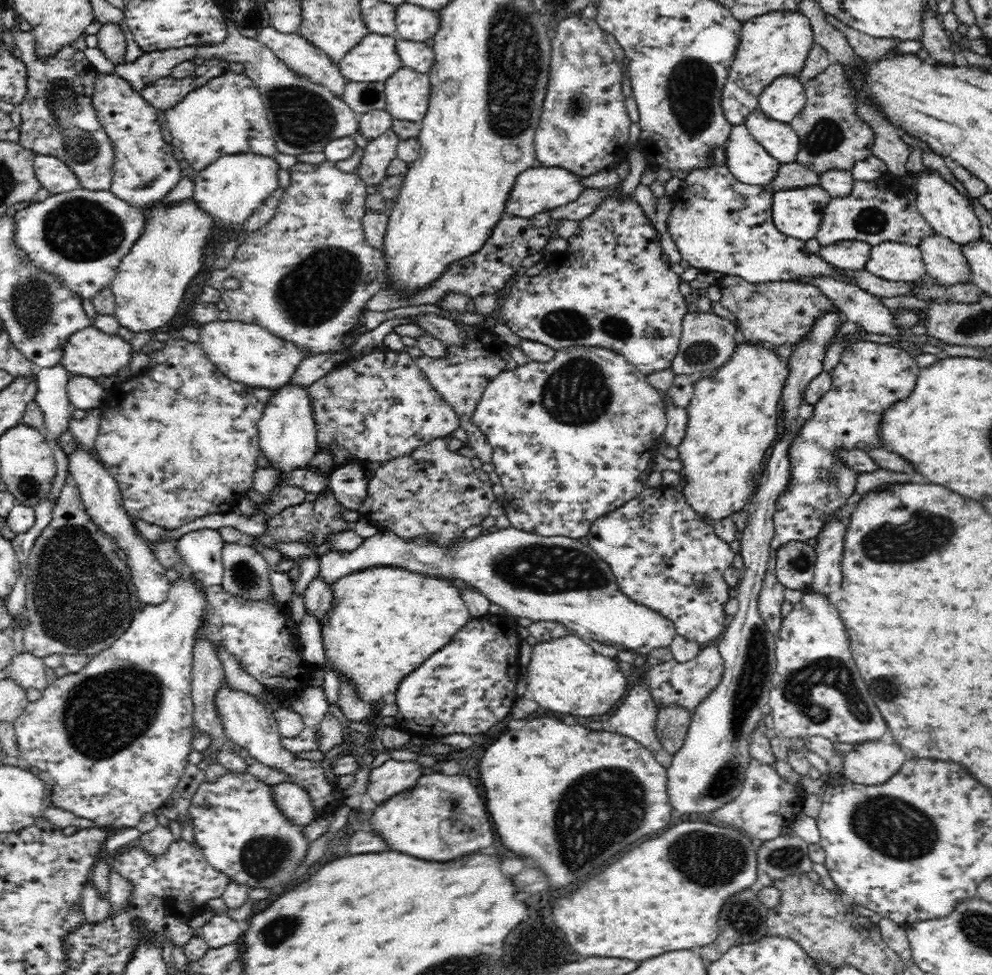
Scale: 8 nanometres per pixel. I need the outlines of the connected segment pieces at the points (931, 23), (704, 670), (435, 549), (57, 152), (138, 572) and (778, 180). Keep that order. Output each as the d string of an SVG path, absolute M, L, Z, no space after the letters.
M929 8L925 12L924 26L925 29L922 32L922 38L920 38L923 49L934 58L934 62L952 64L954 56L957 55L951 50L953 44L950 34L945 31L940 19Z
M705 645L694 658L686 662L677 662L677 659L672 658L666 662L655 663L646 673L651 700L654 701L655 708L678 705L694 712L719 684L723 672L724 660L714 645Z
M508 527L498 529L498 532L492 532L486 536L478 536L472 542L458 542L452 548L440 548L440 546L428 544L424 538L417 538L417 535L406 539L398 535L396 531L384 530L364 539L362 544L352 551L330 551L319 556L318 560L318 576L330 586L340 578L366 570L370 566L400 566L400 568L420 572L420 574L430 574L436 578L452 578L452 580L458 578L464 584L486 595L491 604L501 608L504 616L514 616L525 621L526 624L539 620L559 622L573 630L574 634L579 637L591 638L606 646L630 650L640 659L654 649L668 647L671 640L677 635L675 624L669 618L650 607L630 600L626 594L622 593L616 584L610 565L606 564L606 561L602 560L602 557L599 557L589 544L580 542L580 539L543 537L529 531L518 530L517 527Z
M30 32L14 34L16 47L22 52L22 61L28 71L26 98L19 105L22 115L19 126L19 143L38 155L59 158L69 166L86 190L109 190L113 177L113 143L101 125L95 108L96 67L85 52L66 46L48 58L39 60L35 42Z
M78 442L78 450L67 458L67 468L78 486L83 507L87 517L91 519L92 525L110 536L118 548L124 549L127 555L128 572L130 572L131 582L138 592L139 601L144 605L162 603L167 598L171 584L165 574L166 567L157 559L157 555L146 543L147 540L140 535L134 521L126 515L116 480L108 473L103 463L99 462L91 454L91 451L84 448L80 442Z
M796 161L790 164L781 164L777 176L774 177L772 184L766 188L778 192L778 190L797 189L818 184L819 173Z

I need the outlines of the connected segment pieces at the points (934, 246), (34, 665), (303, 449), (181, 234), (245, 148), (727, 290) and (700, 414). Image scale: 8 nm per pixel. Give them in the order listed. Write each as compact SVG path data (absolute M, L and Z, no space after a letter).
M934 232L925 236L918 247L926 273L933 278L934 283L947 287L959 282L969 282L971 270L962 253L962 246Z
M27 650L14 656L5 671L7 678L14 679L25 690L34 688L34 690L43 691L49 685L46 680L44 661Z
M290 382L273 391L273 397L265 404L258 425L258 444L266 458L280 472L298 472L298 468L309 468L313 459L318 429L311 416L310 397L307 387Z
M188 199L170 206L158 206L146 214L145 232L138 237L129 254L120 261L118 272L111 282L114 295L114 317L119 325L137 332L155 332L172 322L184 300L192 278L204 264L204 253L214 240L211 218Z
M226 71L224 76L217 75L210 79L210 82L204 83L200 87L196 87L194 90L190 90L186 95L183 96L183 100L178 102L174 108L166 113L166 121L164 123L165 131L168 136L168 140L171 142L174 150L178 156L186 159L186 161L193 168L194 172L204 170L206 166L214 162L217 158L226 155L240 154L240 153L256 153L258 156L270 158L276 153L275 138L273 137L273 131L271 130L271 124L267 119L266 105L263 103L258 85L245 73L234 73L233 71Z
M724 275L720 283L717 285L721 291L721 304L730 310L736 317L737 326L747 340L753 343L767 343L774 344L778 347L782 344L798 343L802 337L808 336L814 328L814 324L822 316L836 312L836 306L831 299L827 297L817 286L810 284L810 282L802 281L778 281L778 282L760 282L748 283L745 279L740 277L730 277Z
M740 343L725 365L714 369L709 375L694 383L693 396L687 404L688 422L686 434L677 447L684 467L686 486L682 491L689 506L708 522L730 517L743 511L751 502L756 484L752 479L762 468L763 456L778 438L782 390L790 367L776 351L763 345Z

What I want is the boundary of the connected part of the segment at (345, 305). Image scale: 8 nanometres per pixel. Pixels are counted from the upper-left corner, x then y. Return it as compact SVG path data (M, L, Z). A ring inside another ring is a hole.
M328 160L321 165L297 162L288 170L291 176L291 183L284 189L274 216L269 222L266 222L264 226L244 238L242 244L236 248L236 254L230 264L225 269L215 269L212 272L209 285L218 289L221 299L226 303L227 311L229 312L228 320L263 326L264 329L277 335L278 338L286 339L288 342L294 342L297 343L298 346L305 347L305 350L310 351L310 355L322 354L322 352L338 352L338 350L342 350L342 348L345 347L342 344L342 338L344 338L350 330L356 331L355 327L358 324L360 315L365 311L366 302L375 294L378 294L378 291L382 290L388 282L388 277L386 277L388 266L383 257L383 253L373 248L367 242L366 235L363 232L363 224L361 223L361 218L364 217L368 211L365 205L367 184L361 179L360 175L357 175L355 172L343 172L340 168L336 167L336 163ZM229 276L236 278L236 280L240 282L237 289L224 288L222 282Z

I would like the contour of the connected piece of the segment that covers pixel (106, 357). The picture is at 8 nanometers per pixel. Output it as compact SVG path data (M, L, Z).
M92 324L70 335L62 346L58 365L64 366L70 376L98 378L115 374L120 368L129 366L130 360L132 360L132 345L128 341L124 341L117 334L108 335Z

